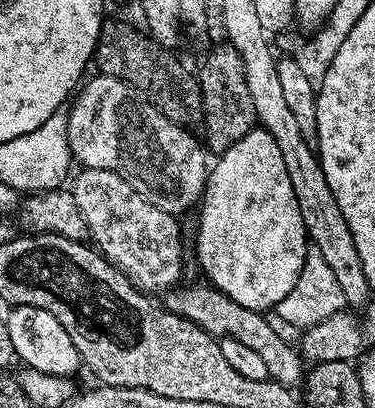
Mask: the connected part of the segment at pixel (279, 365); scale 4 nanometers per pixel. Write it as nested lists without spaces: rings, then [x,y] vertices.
[[[183,284],[178,288],[172,288],[162,295],[162,305],[169,312],[188,318],[193,324],[201,327],[205,333],[212,334],[215,338],[220,340],[235,338],[247,348],[253,348],[253,352],[257,352],[257,356],[261,356],[262,362],[265,363],[268,378],[280,382],[283,386],[298,387],[298,382],[300,385],[305,378],[304,359],[292,343],[281,340],[281,336],[277,336],[277,332],[269,328],[267,314],[258,310],[241,308],[241,304],[229,300],[229,296],[225,296],[214,286],[202,285],[186,286]]]

